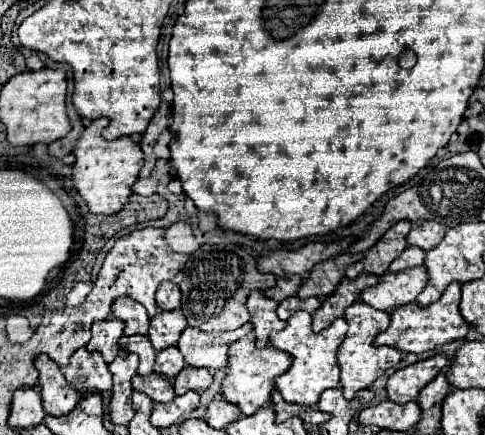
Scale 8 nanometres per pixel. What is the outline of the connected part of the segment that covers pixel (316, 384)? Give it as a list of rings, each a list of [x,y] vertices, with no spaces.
[[[296,311],[288,321],[286,329],[270,335],[270,345],[286,351],[292,355],[292,365],[286,373],[282,373],[274,385],[282,393],[284,401],[298,403],[298,405],[314,405],[320,399],[320,393],[332,387],[338,387],[340,383],[340,369],[336,363],[336,351],[340,343],[344,341],[344,335],[348,331],[348,323],[344,319],[336,319],[330,327],[326,327],[320,333],[312,333],[312,317],[306,311]]]

